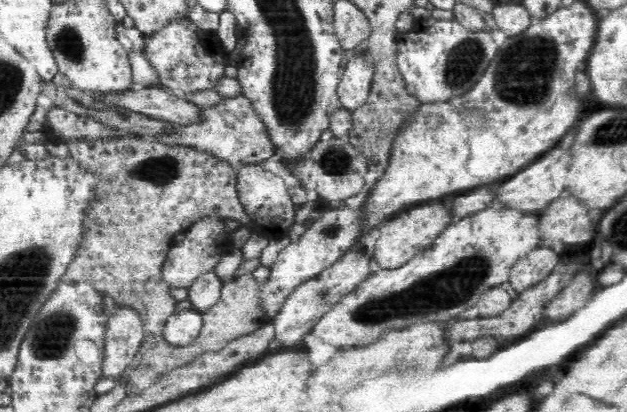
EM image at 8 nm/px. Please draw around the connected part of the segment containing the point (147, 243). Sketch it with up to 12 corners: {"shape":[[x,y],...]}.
{"shape":[[135,135],[73,138],[109,181],[61,281],[175,314],[163,265],[207,214],[245,219],[216,154]]}

